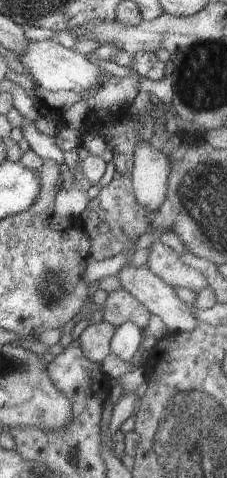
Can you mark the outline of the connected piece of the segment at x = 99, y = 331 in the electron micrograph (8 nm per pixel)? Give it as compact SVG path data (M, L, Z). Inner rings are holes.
M98 318L95 323L82 331L78 339L82 345L82 355L95 363L106 359L111 349L110 339L114 338L116 331L114 324L103 322Z

